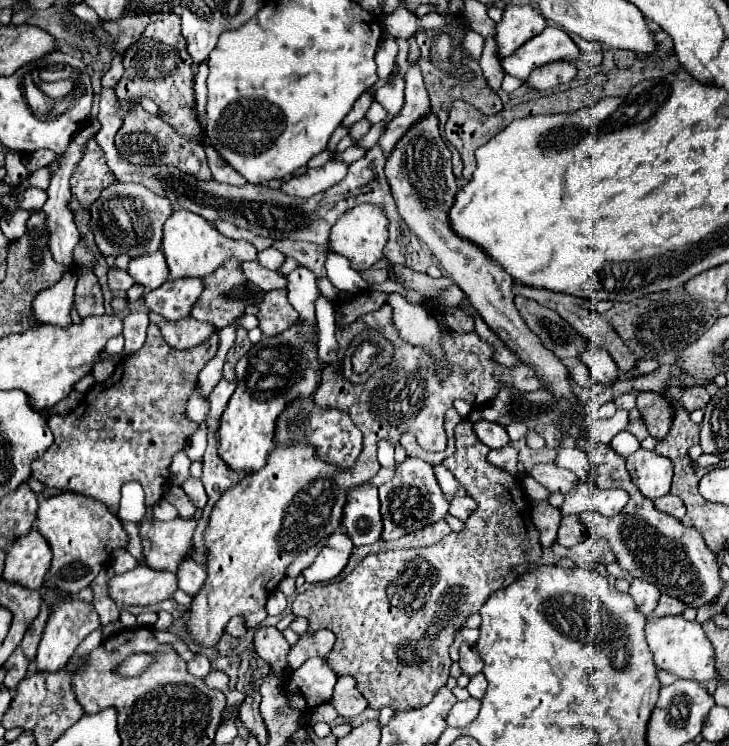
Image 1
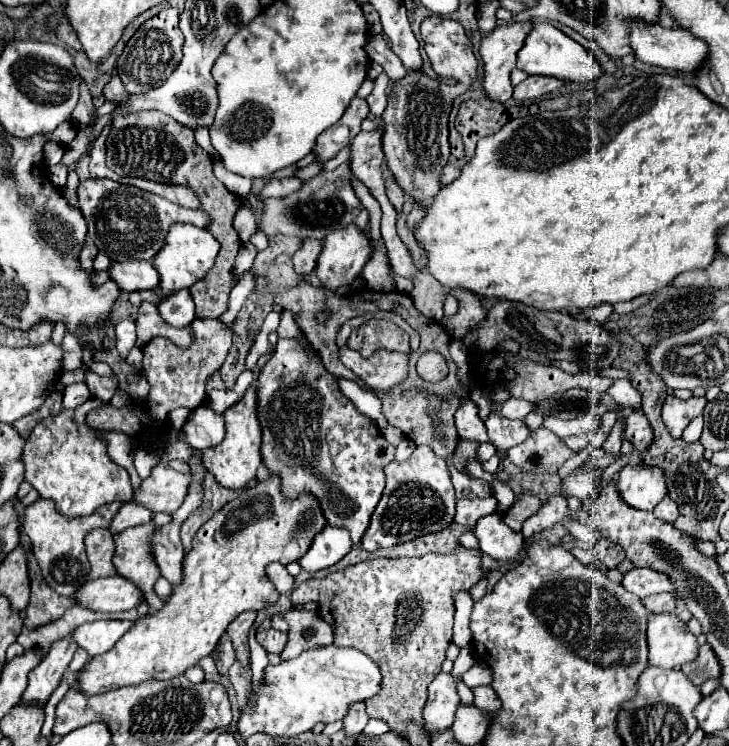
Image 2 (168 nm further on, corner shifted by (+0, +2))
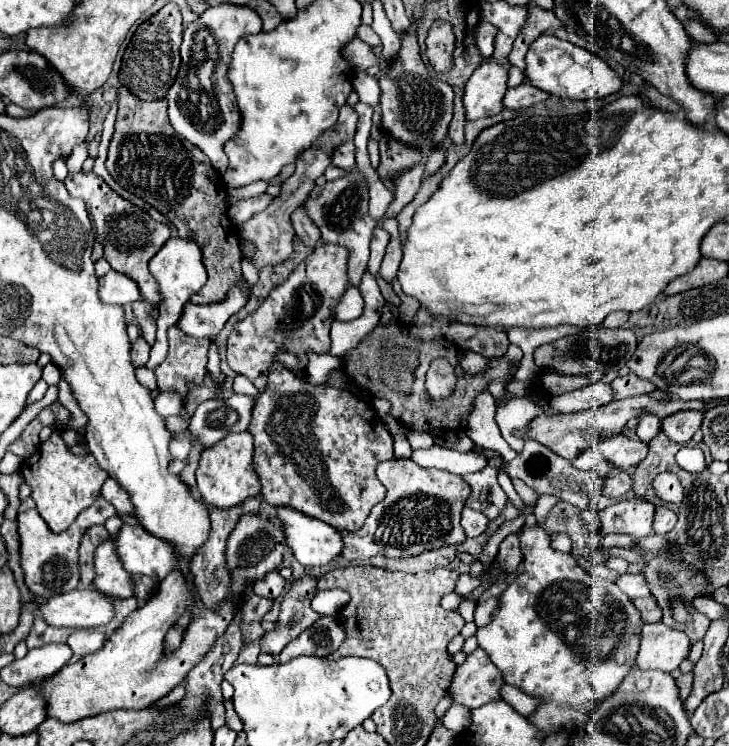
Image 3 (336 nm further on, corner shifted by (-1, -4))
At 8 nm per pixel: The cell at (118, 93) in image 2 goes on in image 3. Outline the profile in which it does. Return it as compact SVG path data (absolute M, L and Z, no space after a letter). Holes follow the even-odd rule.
M121 86L117 104L115 134L105 162L109 174L115 182L121 180L125 190L139 194L145 202L169 216L179 238L195 240L201 246L209 280L191 296L191 302L209 304L223 300L227 288L241 276L239 232L227 214L227 184L219 178L219 172L215 172L207 156L171 128L165 100L145 102Z

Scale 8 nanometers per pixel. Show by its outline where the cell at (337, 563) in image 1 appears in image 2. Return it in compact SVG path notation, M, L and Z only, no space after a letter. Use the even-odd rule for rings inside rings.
M326 524L322 532L314 536L310 550L298 562L304 570L316 572L342 560L350 552L350 548L352 548L352 540L350 540L348 530Z

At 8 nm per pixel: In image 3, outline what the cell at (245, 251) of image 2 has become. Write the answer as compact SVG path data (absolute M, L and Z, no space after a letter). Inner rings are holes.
M235 284L235 288L231 288L231 296L227 296L227 300L221 300L219 304L201 306L187 302L177 326L185 334L195 338L215 338L229 320L229 316L233 316L245 306L247 298L249 296L243 296L243 288Z

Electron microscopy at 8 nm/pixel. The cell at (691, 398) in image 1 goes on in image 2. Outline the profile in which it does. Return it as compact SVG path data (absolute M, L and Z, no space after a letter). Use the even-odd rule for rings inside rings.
M668 396L662 406L662 420L670 436L680 438L690 420L702 414L704 404L706 404L704 396L692 396L688 400L678 400L676 396Z

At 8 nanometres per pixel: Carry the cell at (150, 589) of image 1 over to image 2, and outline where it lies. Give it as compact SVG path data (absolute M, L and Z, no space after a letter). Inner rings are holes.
M116 574L82 584L74 592L74 602L96 612L122 612L138 606L138 602L142 602L142 594L138 594L138 586Z

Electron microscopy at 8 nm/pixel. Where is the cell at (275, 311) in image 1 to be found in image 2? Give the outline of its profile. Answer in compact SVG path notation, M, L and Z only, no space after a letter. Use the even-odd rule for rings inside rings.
M282 312L282 320L280 320L280 326L278 326L278 332L280 332L280 338L302 338L302 332L300 328L296 326L294 318L290 318L290 312Z

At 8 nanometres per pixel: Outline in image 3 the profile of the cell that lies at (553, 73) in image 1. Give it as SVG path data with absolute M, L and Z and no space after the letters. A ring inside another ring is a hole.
M525 82L517 88L509 88L505 98L503 98L503 104L505 104L507 110L523 110L523 108L529 108L537 102L547 100L547 98L549 98L547 92L543 92L543 90L539 90L539 88Z

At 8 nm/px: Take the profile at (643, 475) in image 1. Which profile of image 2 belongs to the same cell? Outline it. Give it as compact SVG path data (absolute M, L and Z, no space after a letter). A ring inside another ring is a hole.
M626 466L620 470L620 480L616 484L620 498L636 510L654 510L656 504L666 496L664 472L650 466Z

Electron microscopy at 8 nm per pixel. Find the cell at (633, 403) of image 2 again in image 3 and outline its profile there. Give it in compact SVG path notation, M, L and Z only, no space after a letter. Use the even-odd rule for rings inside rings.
M641 412L641 414L637 414L637 420L639 420L639 424L637 424L637 436L641 438L641 440L645 440L645 442L651 442L653 440L653 436L659 432L659 428L661 428L661 420L655 416L655 414L651 414L651 412Z

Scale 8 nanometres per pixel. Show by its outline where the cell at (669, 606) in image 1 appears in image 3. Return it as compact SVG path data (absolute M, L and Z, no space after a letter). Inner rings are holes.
M653 596L635 598L633 604L639 608L639 612L641 612L641 616L643 616L645 622L661 622L663 610L661 610L661 606L657 604L657 600Z

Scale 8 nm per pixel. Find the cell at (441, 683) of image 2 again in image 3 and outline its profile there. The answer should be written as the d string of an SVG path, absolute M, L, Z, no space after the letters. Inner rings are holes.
M477 648L455 670L455 676L447 688L447 696L453 700L453 704L461 704L473 710L491 700L497 700L501 686L501 672L487 658L487 654L481 648Z

